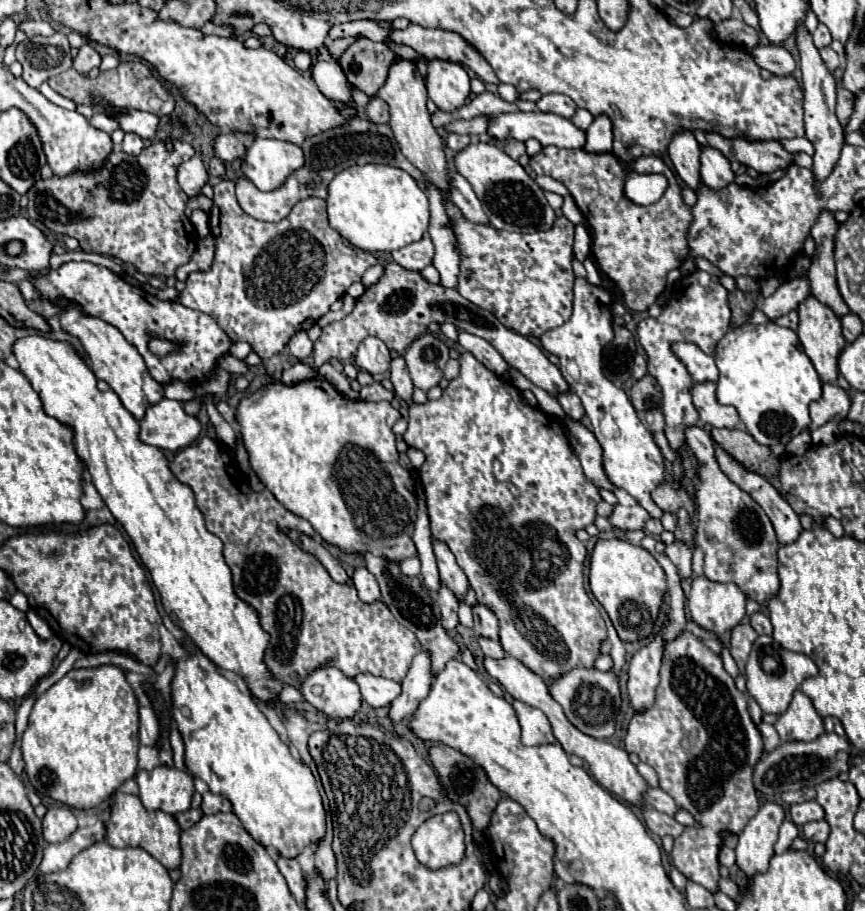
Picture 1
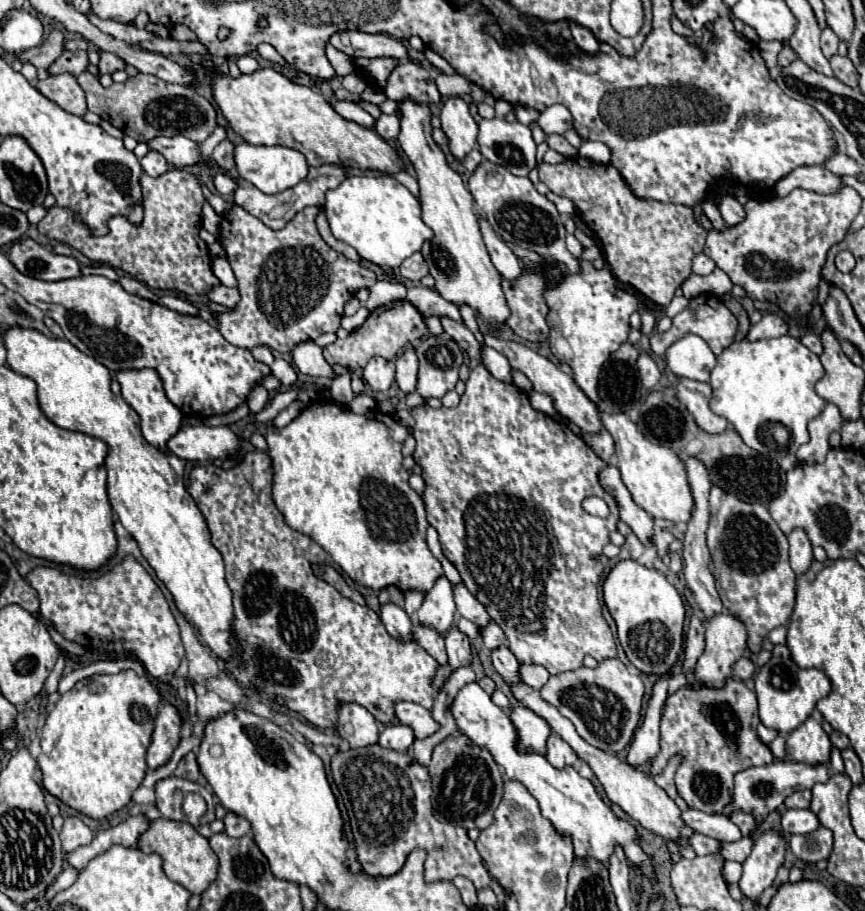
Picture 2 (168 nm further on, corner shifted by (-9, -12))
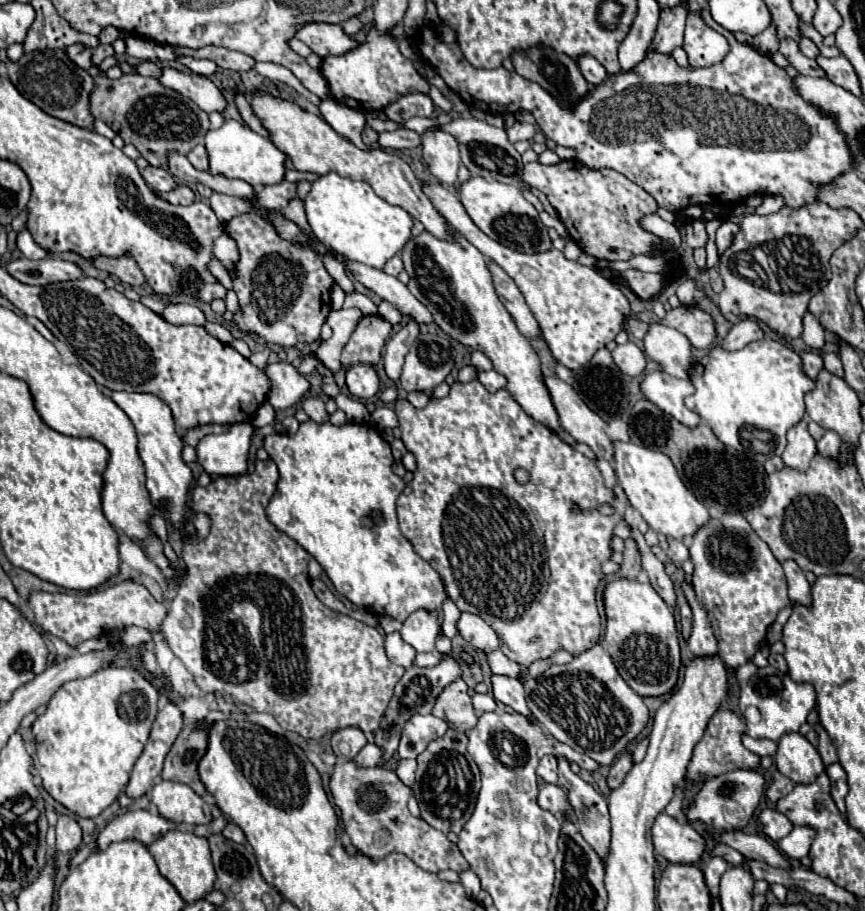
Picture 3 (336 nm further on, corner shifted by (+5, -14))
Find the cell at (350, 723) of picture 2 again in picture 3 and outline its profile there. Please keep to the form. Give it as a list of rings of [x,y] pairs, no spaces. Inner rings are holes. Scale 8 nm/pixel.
[[[341,728],[333,734],[331,738],[331,746],[333,752],[341,758],[349,758],[353,760],[357,756],[357,752],[367,744],[365,734],[359,728]]]

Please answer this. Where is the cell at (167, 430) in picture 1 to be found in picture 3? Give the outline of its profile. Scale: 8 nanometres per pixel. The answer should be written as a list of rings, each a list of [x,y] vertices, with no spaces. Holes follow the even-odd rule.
[[[249,422],[233,424],[225,434],[209,434],[197,444],[199,464],[209,474],[237,476],[247,472],[253,426]]]

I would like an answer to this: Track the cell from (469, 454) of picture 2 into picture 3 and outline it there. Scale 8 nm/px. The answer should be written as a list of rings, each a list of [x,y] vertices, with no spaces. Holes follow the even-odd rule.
[[[479,380],[467,382],[467,384],[459,384],[455,382],[451,386],[451,392],[441,398],[441,400],[429,400],[429,404],[425,408],[415,408],[413,404],[409,404],[407,400],[397,400],[395,402],[395,412],[399,418],[399,430],[401,430],[401,440],[405,444],[405,448],[409,452],[415,454],[417,458],[417,470],[415,470],[415,478],[407,484],[407,488],[401,492],[399,500],[397,500],[397,516],[399,516],[399,526],[403,536],[413,544],[413,550],[427,562],[431,564],[439,576],[443,578],[445,590],[449,594],[449,598],[457,604],[459,610],[465,610],[469,614],[481,616],[499,636],[501,640],[501,650],[515,662],[521,664],[531,664],[535,660],[541,658],[549,658],[553,652],[557,650],[567,650],[573,656],[579,656],[581,652],[585,652],[587,648],[591,648],[601,634],[601,620],[599,620],[599,612],[597,612],[597,602],[595,602],[595,592],[597,586],[603,578],[601,572],[601,564],[607,562],[613,554],[611,550],[611,538],[613,538],[613,526],[623,520],[625,508],[629,504],[625,492],[621,490],[621,486],[613,486],[607,488],[603,484],[603,476],[597,468],[597,464],[589,458],[585,458],[581,452],[577,452],[575,448],[571,448],[569,444],[565,444],[553,430],[549,430],[547,426],[543,426],[541,422],[529,418],[521,406],[511,398],[511,394],[501,388],[497,392],[487,392],[483,388],[483,384]],[[517,468],[525,468],[531,474],[531,480],[527,484],[517,484],[513,480],[513,472]],[[601,504],[613,504],[615,506],[615,514],[613,516],[603,516],[599,514],[599,506]]]

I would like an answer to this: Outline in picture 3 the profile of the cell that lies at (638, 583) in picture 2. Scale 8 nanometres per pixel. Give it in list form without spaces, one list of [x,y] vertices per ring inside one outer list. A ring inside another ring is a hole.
[[[613,580],[605,588],[605,612],[605,642],[621,678],[643,698],[669,694],[679,680],[681,652],[675,618],[665,600],[651,584],[641,584],[637,580]]]

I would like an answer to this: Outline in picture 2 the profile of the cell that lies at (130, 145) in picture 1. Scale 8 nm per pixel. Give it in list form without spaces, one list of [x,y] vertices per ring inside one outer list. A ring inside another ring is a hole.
[[[149,150],[149,154],[147,156],[143,156],[141,160],[141,168],[149,174],[149,176],[159,176],[159,174],[163,174],[163,172],[167,172],[167,160],[159,154],[159,152],[155,152],[155,150]]]

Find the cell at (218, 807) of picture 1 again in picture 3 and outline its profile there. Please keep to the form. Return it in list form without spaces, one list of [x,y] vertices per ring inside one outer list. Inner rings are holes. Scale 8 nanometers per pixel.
[[[229,822],[229,824],[225,826],[223,836],[225,836],[225,838],[229,838],[229,840],[233,840],[233,842],[239,842],[239,844],[245,844],[245,842],[247,842],[247,840],[245,840],[243,830],[241,830],[237,824],[233,824],[233,822]]]

